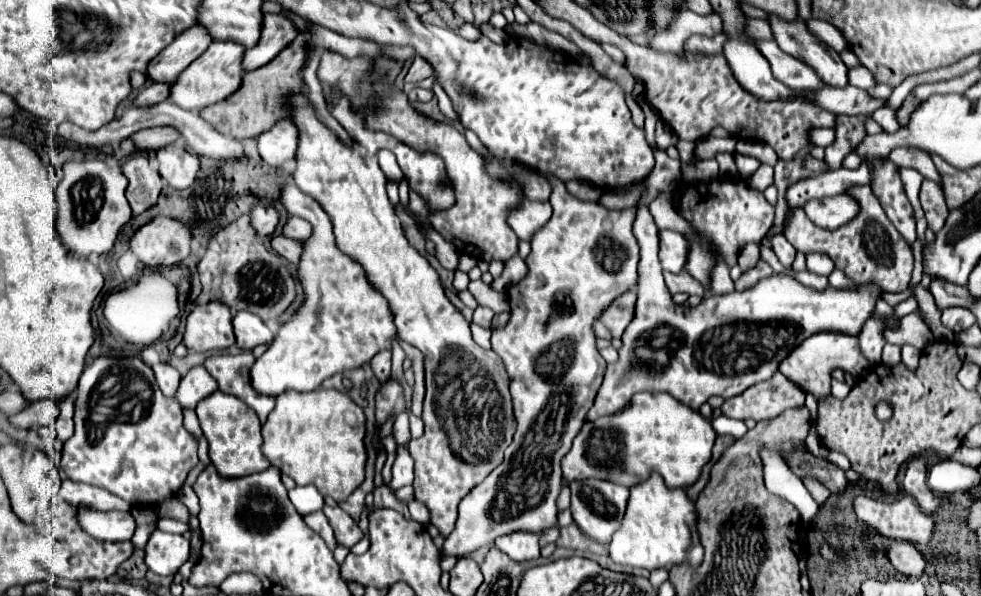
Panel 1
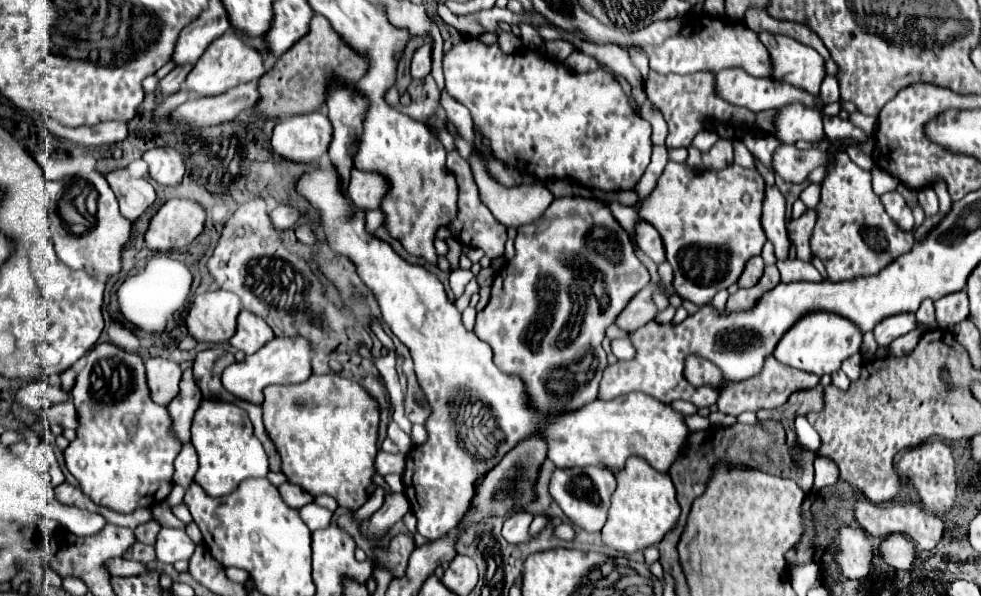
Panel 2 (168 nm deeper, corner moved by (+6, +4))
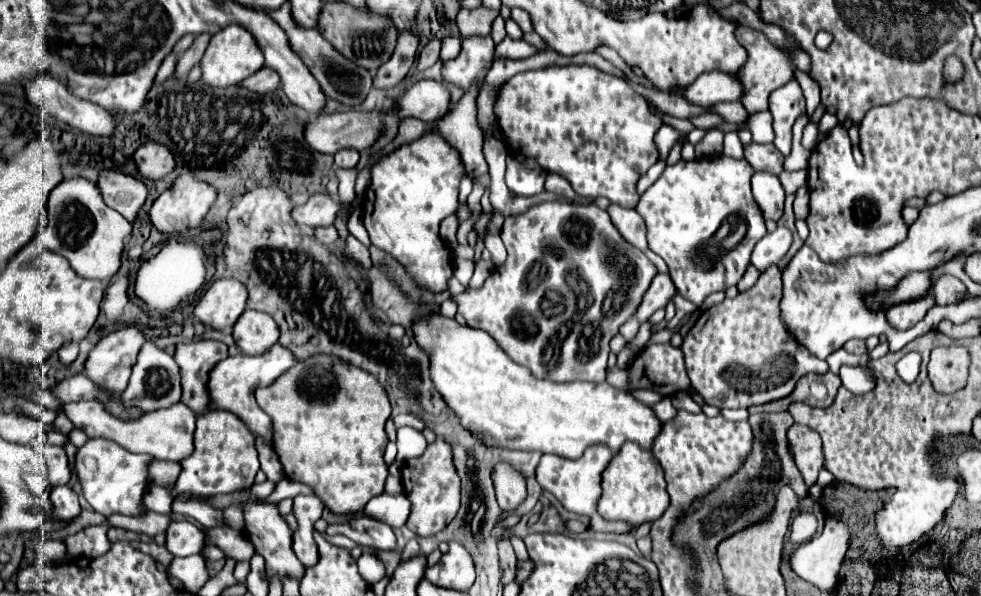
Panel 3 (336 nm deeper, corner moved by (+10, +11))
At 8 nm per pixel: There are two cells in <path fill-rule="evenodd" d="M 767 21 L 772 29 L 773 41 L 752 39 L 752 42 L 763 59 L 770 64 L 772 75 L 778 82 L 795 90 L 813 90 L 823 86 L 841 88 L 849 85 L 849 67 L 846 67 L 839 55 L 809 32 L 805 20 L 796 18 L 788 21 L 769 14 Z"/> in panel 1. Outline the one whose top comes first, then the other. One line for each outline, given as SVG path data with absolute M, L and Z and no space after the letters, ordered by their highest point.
M769 14L767 21L772 29L773 40L778 47L787 55L791 55L799 62L810 66L811 70L814 70L815 74L818 75L819 80L822 80L824 86L841 88L849 85L849 67L846 67L839 55L836 55L826 44L809 32L805 20L796 18L793 21L788 21L778 17L778 15Z
M752 39L752 42L759 54L763 55L763 59L770 64L772 75L778 82L795 90L813 90L824 86L810 66L787 55L774 40Z

